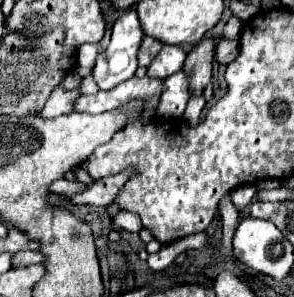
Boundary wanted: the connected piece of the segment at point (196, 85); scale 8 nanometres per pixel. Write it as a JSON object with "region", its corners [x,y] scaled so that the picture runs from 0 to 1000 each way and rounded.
{"region":[[[694,128],[633,189],[626,242],[646,263],[646,310],[653,316],[687,316],[694,290],[721,263],[728,162],[735,162],[735,135],[728,128]]]}

